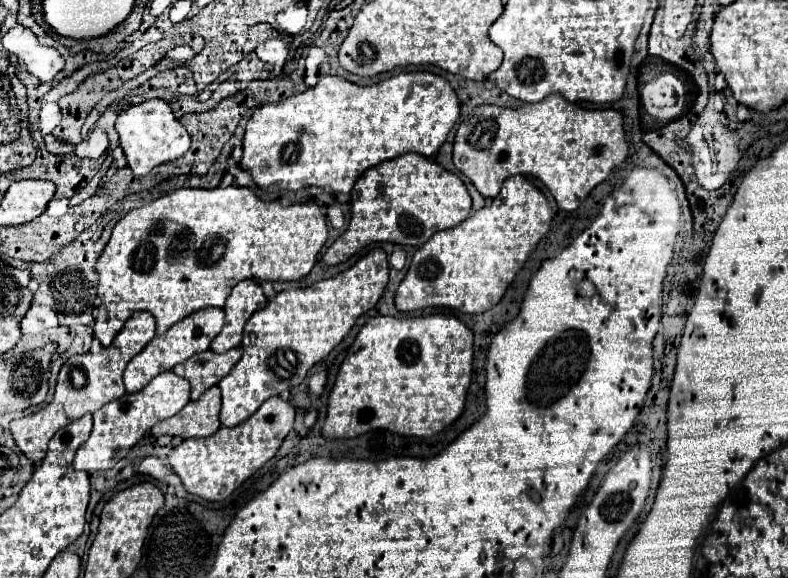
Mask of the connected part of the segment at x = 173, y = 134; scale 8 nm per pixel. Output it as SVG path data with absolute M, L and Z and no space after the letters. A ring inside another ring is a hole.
M160 98L128 106L124 112L118 114L116 130L120 134L120 148L124 150L128 166L136 176L146 176L154 166L176 160L190 148L190 134L174 118L168 102Z

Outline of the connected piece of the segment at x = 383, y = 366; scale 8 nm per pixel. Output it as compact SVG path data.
M376 316L362 326L344 358L336 384L328 398L328 416L322 426L324 438L356 438L370 430L390 430L402 436L428 438L450 426L464 410L466 390L472 378L474 334L454 316Z

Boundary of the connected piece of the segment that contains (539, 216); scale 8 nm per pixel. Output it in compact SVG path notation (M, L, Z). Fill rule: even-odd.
M520 174L506 178L490 206L470 214L454 228L440 230L414 254L408 274L396 290L396 308L412 312L428 306L446 306L466 314L494 308L530 252L546 236L550 224L552 210L546 196Z

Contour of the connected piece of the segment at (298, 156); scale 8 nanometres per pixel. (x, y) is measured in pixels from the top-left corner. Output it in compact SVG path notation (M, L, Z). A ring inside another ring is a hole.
M404 72L372 86L358 86L340 76L322 76L320 82L306 92L254 110L246 124L242 166L250 170L258 188L278 184L284 190L320 186L334 194L350 192L364 170L384 160L392 160L406 152L416 152L426 158L434 156L458 116L460 102L454 88L446 78L432 72Z

